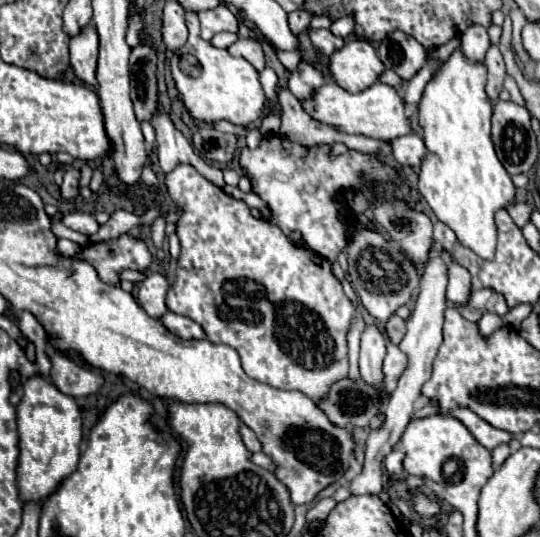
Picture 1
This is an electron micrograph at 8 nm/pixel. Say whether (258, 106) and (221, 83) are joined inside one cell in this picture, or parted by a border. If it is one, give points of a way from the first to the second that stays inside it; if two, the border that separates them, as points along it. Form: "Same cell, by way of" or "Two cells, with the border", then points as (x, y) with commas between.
Same cell, by way of (240, 94)

